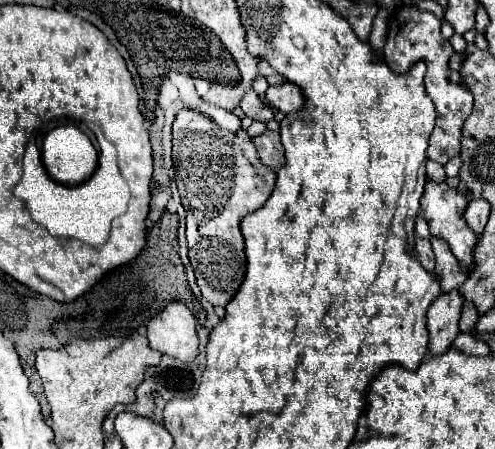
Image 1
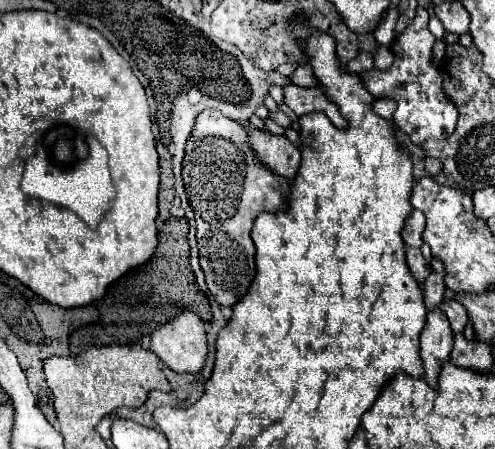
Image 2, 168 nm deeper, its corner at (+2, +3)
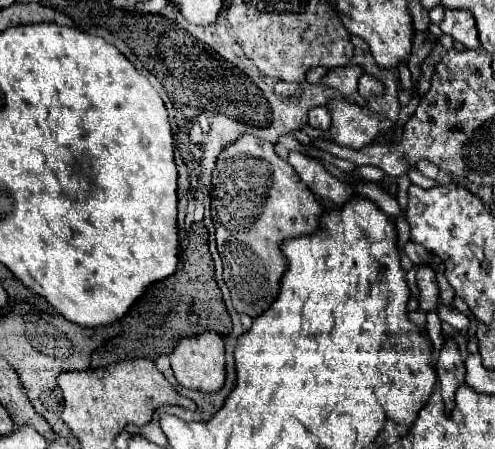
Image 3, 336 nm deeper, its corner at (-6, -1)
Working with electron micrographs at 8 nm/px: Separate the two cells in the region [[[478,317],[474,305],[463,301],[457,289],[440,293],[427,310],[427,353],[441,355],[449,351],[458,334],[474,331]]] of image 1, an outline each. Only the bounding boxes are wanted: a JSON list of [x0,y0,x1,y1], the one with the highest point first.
[[427,289,463,355],[459,301,479,333]]

